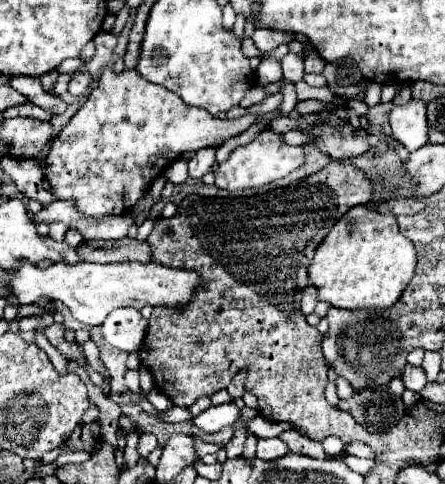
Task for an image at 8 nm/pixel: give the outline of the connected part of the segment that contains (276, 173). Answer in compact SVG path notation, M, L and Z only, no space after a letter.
M260 132L254 142L236 148L230 158L216 168L216 180L214 184L218 188L226 190L244 190L244 188L254 188L262 186L268 182L274 182L278 178L284 178L290 174L294 168L304 164L304 152L300 146L288 146L280 140L278 134L274 132Z

